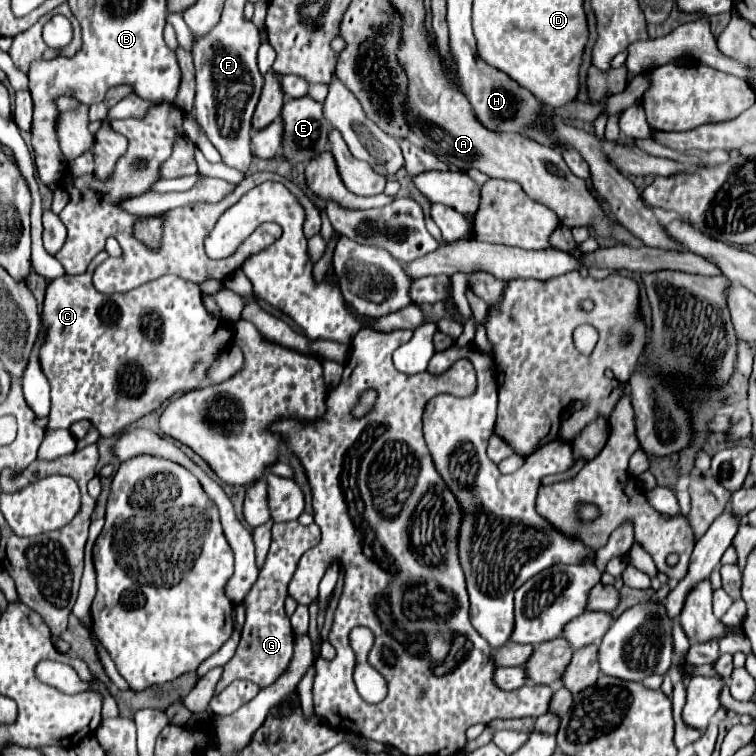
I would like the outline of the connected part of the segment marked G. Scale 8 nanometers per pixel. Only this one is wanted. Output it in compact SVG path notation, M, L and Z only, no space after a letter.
M297 521L273 523L273 541L271 541L267 561L263 569L259 571L259 579L255 581L251 591L241 601L247 611L247 621L241 633L237 653L225 665L223 677L219 679L215 687L215 695L219 695L235 679L249 679L263 689L263 687L273 685L287 671L291 657L293 657L293 645L295 645L295 633L285 613L287 585L297 569L299 557L307 549L319 545L319 541L321 541L321 529L317 527L317 523L311 523L307 527Z

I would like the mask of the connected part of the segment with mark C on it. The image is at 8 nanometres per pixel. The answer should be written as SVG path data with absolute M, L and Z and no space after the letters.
M101 251L93 263L87 267L87 271L83 275L63 275L59 279L53 279L49 285L47 285L47 295L45 295L45 305L43 305L43 313L41 313L41 323L45 323L47 327L47 335L43 335L43 343L39 347L39 365L41 365L41 371L45 373L47 381L49 381L49 387L51 387L51 413L49 413L49 423L45 427L45 431L53 431L53 429L69 429L75 421L79 419L89 419L93 421L101 435L103 437L113 437L115 433L119 433L121 429L125 429L127 425L131 425L133 421L137 421L139 417L159 409L167 399L171 399L173 395L179 395L179 393L187 393L187 391L193 391L193 389L199 389L203 385L207 385L207 371L209 367L221 357L221 353L231 345L233 341L233 325L221 317L215 317L211 315L203 301L201 301L201 289L199 285L191 283L191 281L185 281L185 279L157 279L157 281L149 281L137 289L131 289L131 291L125 291L125 293L111 293L111 295L105 295L105 293L99 293L95 287L93 287L93 271L99 263L103 263L107 259L107 251Z

